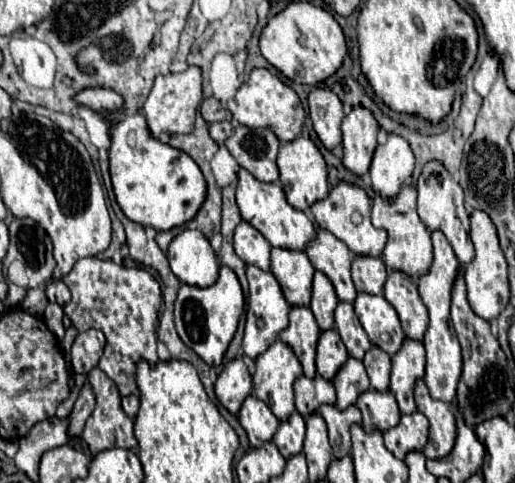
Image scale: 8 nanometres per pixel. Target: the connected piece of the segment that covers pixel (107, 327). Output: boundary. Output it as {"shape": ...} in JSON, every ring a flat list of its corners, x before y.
{"shape":[[85,257,75,263,75,267,63,277,71,291,71,301,63,305,63,313,71,319,77,331,101,329,105,333,107,345,99,359,99,369,105,371,121,395,137,393,135,365,145,359,155,365,157,359,157,313,161,307,159,283,147,271,139,267,115,265,113,261,101,261,97,257]]}

